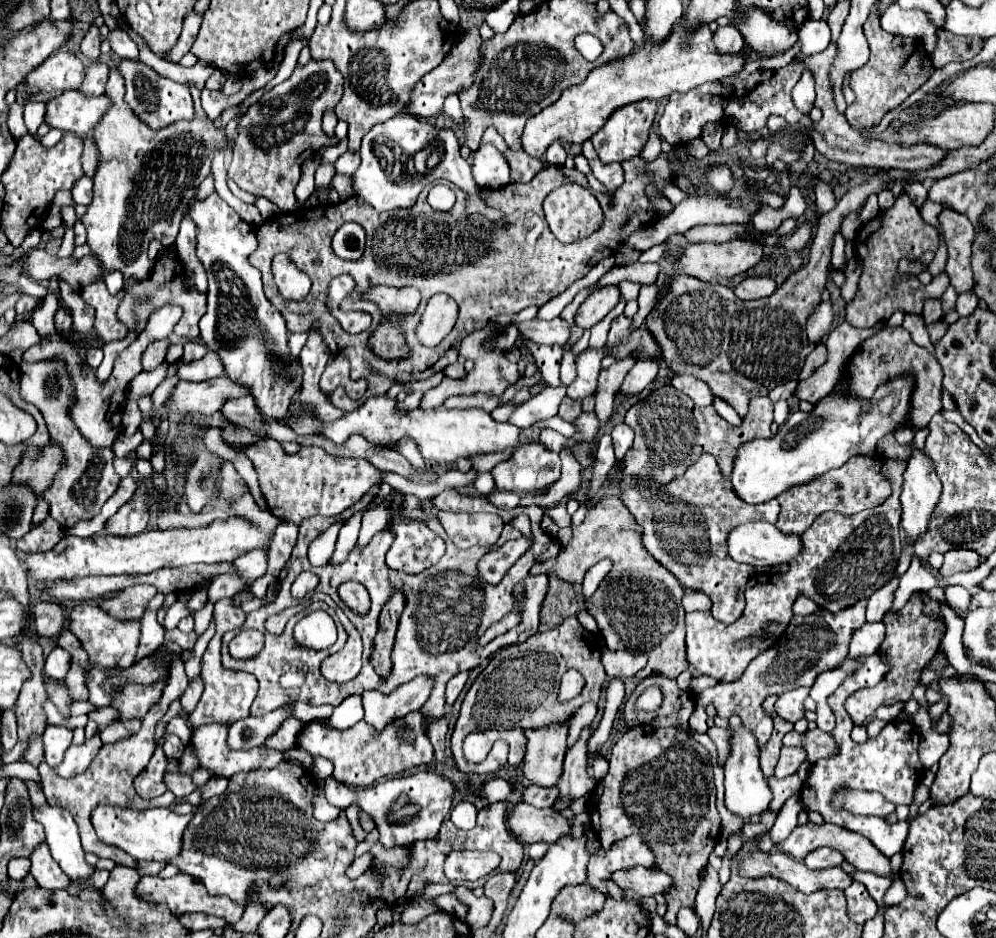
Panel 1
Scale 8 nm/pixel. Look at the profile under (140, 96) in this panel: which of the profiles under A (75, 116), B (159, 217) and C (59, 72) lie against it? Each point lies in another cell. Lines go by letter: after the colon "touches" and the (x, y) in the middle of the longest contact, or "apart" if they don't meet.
A: apart
B: touches (133, 111)
C: apart

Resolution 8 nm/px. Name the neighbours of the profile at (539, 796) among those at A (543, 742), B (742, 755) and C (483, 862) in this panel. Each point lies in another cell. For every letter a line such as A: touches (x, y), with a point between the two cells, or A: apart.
A: touches (541, 785)
B: apart
C: apart

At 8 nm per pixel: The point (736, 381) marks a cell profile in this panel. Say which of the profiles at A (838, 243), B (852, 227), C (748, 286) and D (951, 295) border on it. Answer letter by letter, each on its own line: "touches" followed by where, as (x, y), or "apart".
A: touches (831, 245)
B: touches (844, 217)
C: touches (752, 299)
D: apart

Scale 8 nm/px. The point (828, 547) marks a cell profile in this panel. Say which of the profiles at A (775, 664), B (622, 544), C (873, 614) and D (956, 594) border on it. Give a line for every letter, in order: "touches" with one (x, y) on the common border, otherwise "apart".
A: touches (757, 654)
B: touches (685, 642)
C: touches (882, 585)
D: apart

